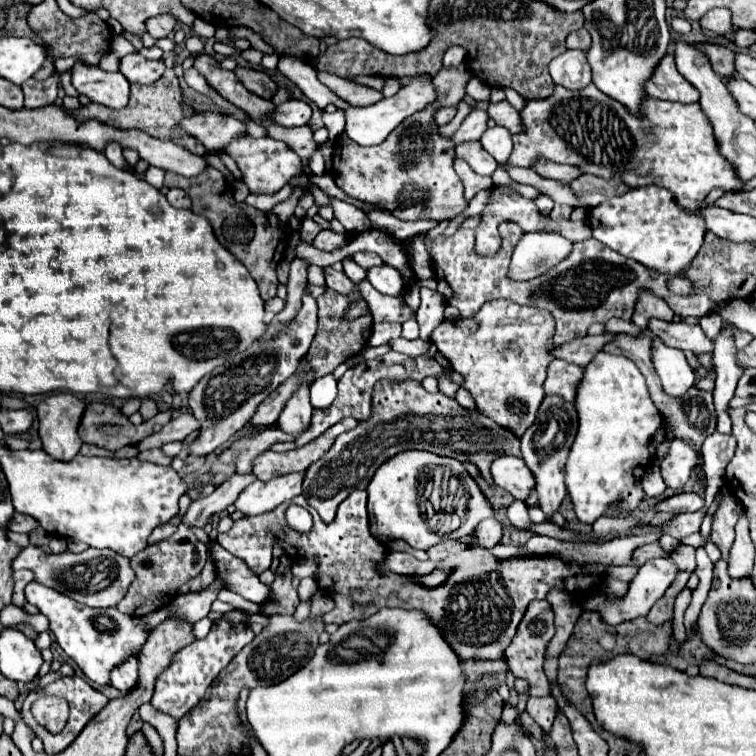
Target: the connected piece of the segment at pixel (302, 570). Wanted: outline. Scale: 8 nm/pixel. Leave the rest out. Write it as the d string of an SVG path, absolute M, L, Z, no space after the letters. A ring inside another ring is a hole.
M298 561L298 563L294 563L292 565L292 573L296 575L296 577L314 577L314 571L316 569L316 563L314 561Z

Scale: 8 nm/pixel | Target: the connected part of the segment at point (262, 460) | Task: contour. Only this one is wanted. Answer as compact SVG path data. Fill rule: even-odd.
M342 419L338 421L334 427L330 427L330 431L322 433L318 439L306 443L304 447L298 447L294 451L288 453L274 453L274 451L264 451L254 459L252 465L252 473L260 479L260 481L270 481L272 477L278 475L288 475L288 473L296 473L296 471L306 471L314 461L322 459L322 455L328 453L328 449L332 447L332 443L336 441L336 437L344 431L350 431L358 425L358 421L354 419Z

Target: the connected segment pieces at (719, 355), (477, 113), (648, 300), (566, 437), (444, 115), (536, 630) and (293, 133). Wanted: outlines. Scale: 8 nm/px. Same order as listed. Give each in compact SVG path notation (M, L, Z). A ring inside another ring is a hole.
M726 323L726 327L720 331L718 339L714 341L714 369L716 369L716 389L714 389L714 407L718 413L718 431L730 433L732 431L732 419L728 415L730 399L734 397L736 383L742 375L742 367L736 363L736 347L732 341L732 325Z
M474 109L464 123L460 125L460 129L452 135L454 145L466 143L466 141L478 141L482 137L482 133L486 131L486 123L488 123L488 115L482 109Z
M648 291L642 295L642 299L638 299L638 307L634 309L632 321L642 327L648 329L650 319L662 319L662 321L674 321L674 311L656 295L650 295Z
M546 395L534 425L524 433L522 441L522 457L528 465L528 469L536 477L536 493L540 499L540 509L550 517L554 511L558 511L562 499L566 497L566 485L564 485L564 463L568 459L568 451L574 443L578 429L578 413L574 403L566 403L560 395Z
M438 107L434 113L434 121L438 125L446 125L448 121L452 121L454 115L456 115L456 107Z
M534 601L530 603L530 607L526 609L518 631L512 639L512 643L506 647L504 657L510 665L510 671L518 677L518 679L526 679L528 681L528 693L520 693L520 701L518 701L518 711L524 711L526 701L530 697L546 697L550 695L550 683L548 677L544 675L544 653L546 653L546 645L550 643L550 639L554 637L554 613L548 601Z
M262 121L262 127L268 129L268 135L272 139L286 143L302 161L310 159L310 155L316 151L316 143L312 141L312 129L308 125L286 129L286 127L274 127L272 123Z

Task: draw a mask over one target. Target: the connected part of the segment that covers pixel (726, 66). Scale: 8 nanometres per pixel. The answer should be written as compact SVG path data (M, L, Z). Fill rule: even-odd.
M702 43L698 45L704 49L704 53L708 55L714 71L722 77L722 79L728 79L736 73L734 69L734 53L726 47L720 47L720 45L714 45L714 43Z

